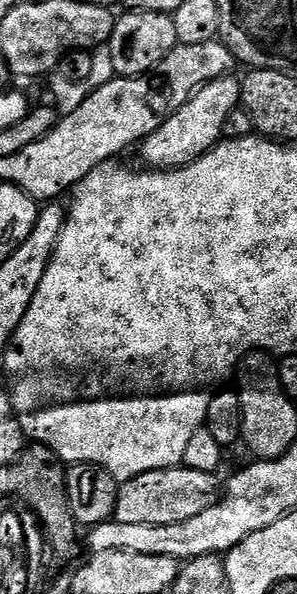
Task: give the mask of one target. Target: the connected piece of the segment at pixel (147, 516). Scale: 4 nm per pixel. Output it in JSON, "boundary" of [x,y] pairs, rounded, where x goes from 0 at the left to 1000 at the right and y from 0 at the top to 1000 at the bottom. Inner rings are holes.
{"boundary":[[[559,788],[556,791],[502,791],[488,798],[461,798],[461,805],[404,813],[394,852],[380,870],[394,879],[421,879],[421,886],[582,886],[582,879],[636,879],[636,872],[663,872],[663,865],[704,859],[744,838],[744,808],[717,795],[680,795],[646,788]]]}

